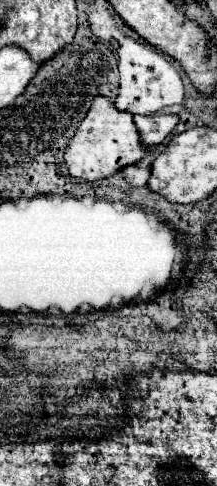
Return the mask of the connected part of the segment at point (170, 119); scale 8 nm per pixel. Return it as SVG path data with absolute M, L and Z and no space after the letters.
M153 114L153 116L135 116L135 126L141 136L141 144L155 148L161 144L177 126L179 118L175 114Z

